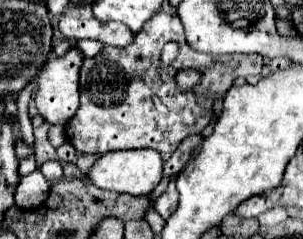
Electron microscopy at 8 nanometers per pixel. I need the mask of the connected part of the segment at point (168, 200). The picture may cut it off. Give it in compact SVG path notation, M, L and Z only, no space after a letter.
M169 183L169 189L153 203L155 211L167 219L175 209L177 209L177 189L175 189L175 183Z

